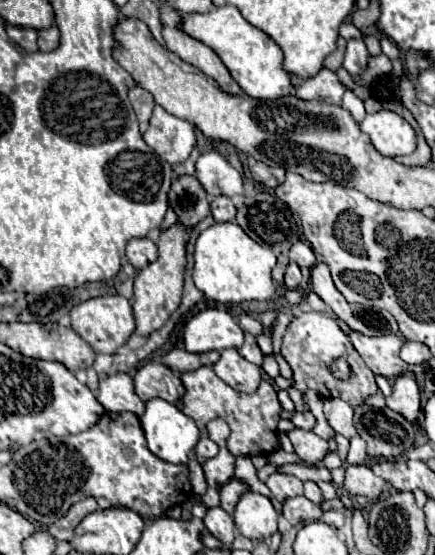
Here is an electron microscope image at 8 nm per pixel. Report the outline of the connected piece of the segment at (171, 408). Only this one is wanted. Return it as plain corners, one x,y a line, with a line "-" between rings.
153,398
147,402
147,410
141,416
141,426
147,436
149,450
155,456
159,456
167,462
173,462
173,464
187,464
189,454
195,450
195,446
199,442
199,428
193,422
193,418
185,416
175,404
169,404
161,398

